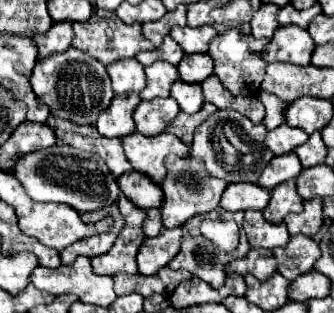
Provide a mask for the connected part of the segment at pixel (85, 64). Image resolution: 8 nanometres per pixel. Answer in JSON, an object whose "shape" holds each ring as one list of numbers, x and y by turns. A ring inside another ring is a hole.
{"shape":[[70,47,70,51,64,51,64,55,38,59,30,83,36,101,40,105,46,105,50,109,50,115,66,119,74,125,94,125,100,111,106,111,114,97,112,81,106,73,106,67,102,63,96,63,92,55,74,47]]}

